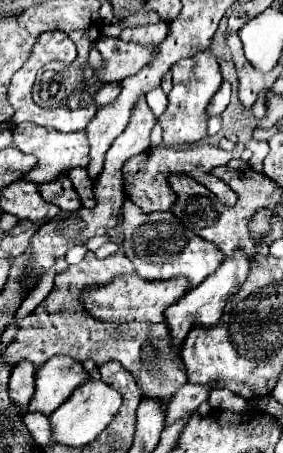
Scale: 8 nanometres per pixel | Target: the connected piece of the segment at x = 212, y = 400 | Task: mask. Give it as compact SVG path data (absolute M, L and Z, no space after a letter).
M220 388L212 390L210 396L208 396L208 404L214 410L230 410L230 412L244 412L248 408L248 402L244 398L232 394L224 388L222 390Z

